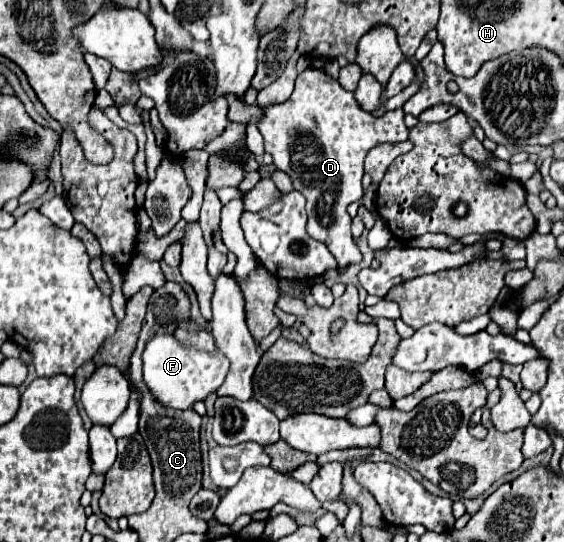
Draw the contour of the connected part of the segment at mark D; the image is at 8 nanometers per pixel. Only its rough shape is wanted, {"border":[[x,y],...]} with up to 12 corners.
{"border":[[308,68],[258,124],[306,198],[308,234],[338,266],[362,260],[346,208],[364,158],[408,140]]}

